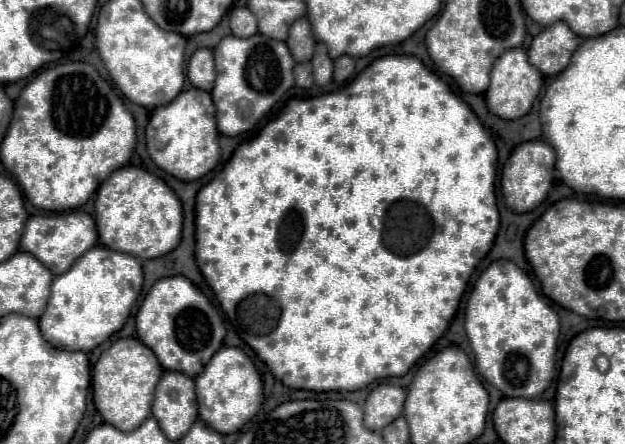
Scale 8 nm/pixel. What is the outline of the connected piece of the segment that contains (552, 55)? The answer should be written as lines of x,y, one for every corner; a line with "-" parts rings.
556,22
532,40
528,48
528,62
544,76
556,76
568,66
570,54
578,44
580,38
564,22

